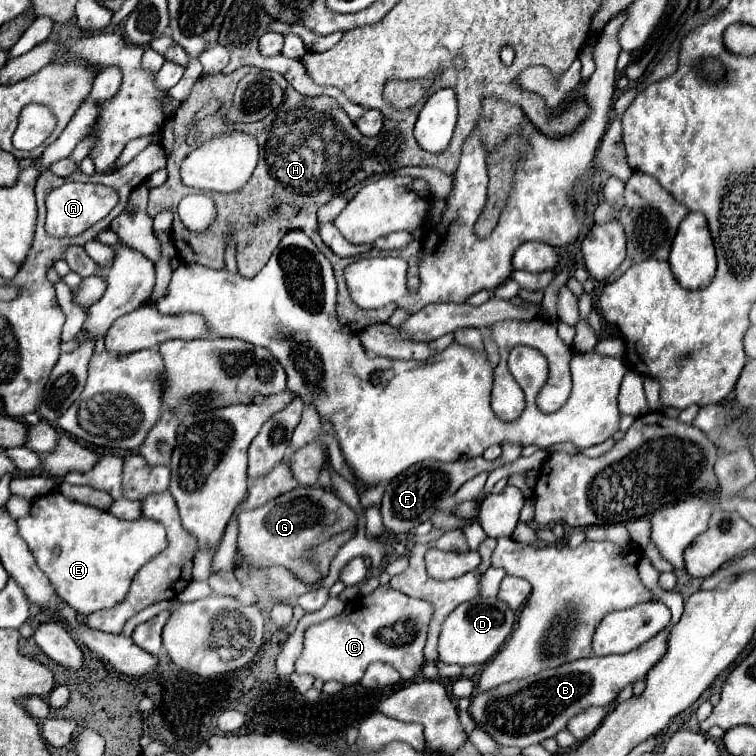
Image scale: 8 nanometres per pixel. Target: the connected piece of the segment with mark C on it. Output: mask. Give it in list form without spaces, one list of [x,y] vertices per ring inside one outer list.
[[[378,586],[370,596],[362,596],[350,604],[340,616],[314,624],[304,634],[304,650],[296,660],[298,674],[310,674],[324,682],[336,680],[356,684],[362,680],[372,662],[392,664],[404,680],[414,678],[424,664],[424,644],[428,624],[432,620],[432,604],[410,598],[392,586]]]

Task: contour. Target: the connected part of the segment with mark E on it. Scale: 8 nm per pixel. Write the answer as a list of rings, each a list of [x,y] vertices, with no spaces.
[[[50,492],[46,496],[40,496],[34,500],[32,510],[28,516],[20,518],[20,528],[78,528],[78,546],[68,540],[68,544],[62,544],[62,554],[54,556],[54,548],[50,544],[44,544],[42,548],[36,544],[32,552],[36,558],[36,564],[48,574],[56,594],[72,606],[78,614],[88,616],[102,608],[114,608],[124,600],[128,594],[128,588],[136,576],[136,572],[154,556],[158,556],[166,546],[166,532],[164,526],[156,520],[138,518],[132,522],[120,520],[112,516],[110,512],[84,506],[80,502],[64,498],[60,492]]]

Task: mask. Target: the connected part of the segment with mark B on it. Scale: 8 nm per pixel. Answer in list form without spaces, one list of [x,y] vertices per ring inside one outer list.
[[[668,630],[660,632],[640,648],[628,654],[612,656],[590,656],[584,660],[574,660],[562,664],[560,668],[548,668],[528,680],[514,680],[512,684],[502,684],[488,692],[478,692],[472,698],[470,714],[496,742],[502,746],[526,748],[530,744],[540,744],[542,740],[564,730],[568,720],[588,706],[608,706],[626,684],[642,680],[646,672],[664,656]]]

